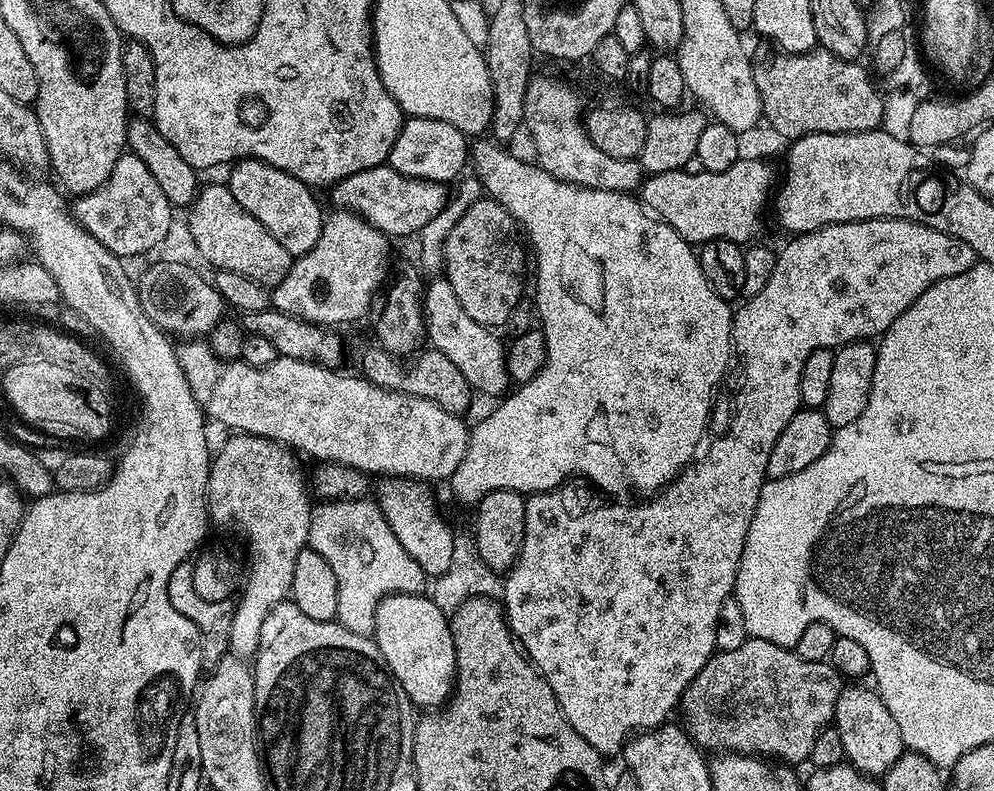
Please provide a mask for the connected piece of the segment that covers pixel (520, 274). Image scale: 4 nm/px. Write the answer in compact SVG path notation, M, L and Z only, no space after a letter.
M482 198L458 218L444 243L443 275L454 286L458 302L474 322L496 330L507 325L514 306L525 299L524 248L516 219L491 198Z

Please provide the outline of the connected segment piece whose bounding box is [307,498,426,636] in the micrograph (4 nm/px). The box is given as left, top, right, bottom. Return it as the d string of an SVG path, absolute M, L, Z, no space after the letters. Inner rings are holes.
M371 499L330 500L317 503L312 509L307 547L313 548L318 554L322 554L322 558L326 558L326 562L330 562L334 578L338 578L336 620L343 628L354 634L373 635L376 611L387 596L393 596L396 592L420 594L425 591L426 577L422 566L418 566L418 562L414 562L414 558L410 558L410 554L402 550L402 542L394 538L394 530L390 530L386 518Z

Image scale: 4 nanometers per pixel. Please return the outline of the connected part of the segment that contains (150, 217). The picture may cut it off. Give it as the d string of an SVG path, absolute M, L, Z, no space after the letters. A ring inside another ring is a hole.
M125 151L101 188L75 197L74 215L86 231L106 246L106 250L115 256L129 258L140 256L151 248L160 248L174 219L174 209L166 194L162 194L158 182L154 182L154 174L146 170L146 162L133 152Z

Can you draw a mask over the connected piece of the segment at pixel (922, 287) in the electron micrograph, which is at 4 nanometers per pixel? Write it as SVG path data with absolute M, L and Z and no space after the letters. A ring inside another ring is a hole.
M859 220L845 224L831 224L813 232L793 235L789 240L792 241L784 249L776 252L776 265L774 274L770 274L770 282L766 282L766 286L762 286L758 294L747 297L739 305L741 308L735 309L732 318L735 368L723 389L724 396L723 392L717 395L712 406L710 428L713 433L716 431L716 441L709 446L708 453L706 448L703 455L689 464L667 488L643 502L632 502L636 504L613 502L601 495L599 491L580 482L568 482L561 487L551 488L548 492L533 492L525 499L524 541L516 563L503 577L503 580L505 579L504 596L502 595L504 616L508 620L509 630L516 637L521 649L536 665L536 669L548 683L550 690L554 690L570 726L574 726L574 730L582 734L582 738L586 738L586 742L590 742L590 746L594 746L594 750L598 750L605 758L611 758L615 752L616 755L623 753L625 744L633 736L659 728L665 723L671 717L668 715L672 711L674 713L677 711L680 697L684 695L690 682L694 682L702 666L706 666L708 659L717 651L718 614L722 611L722 602L729 600L736 587L736 575L740 569L742 550L746 546L746 534L750 530L750 522L758 506L760 491L768 475L766 462L770 462L770 450L774 450L774 442L778 442L778 434L786 430L786 422L790 422L790 418L794 418L794 414L802 407L798 382L802 382L802 366L806 366L806 358L810 358L810 354L819 348L839 350L846 344L854 343L855 340L871 341L873 338L883 336L885 330L894 322L894 318L901 316L927 288L934 286L934 282L942 278L954 278L954 274L962 274L978 262L974 250L970 250L966 242L920 224L917 220Z

